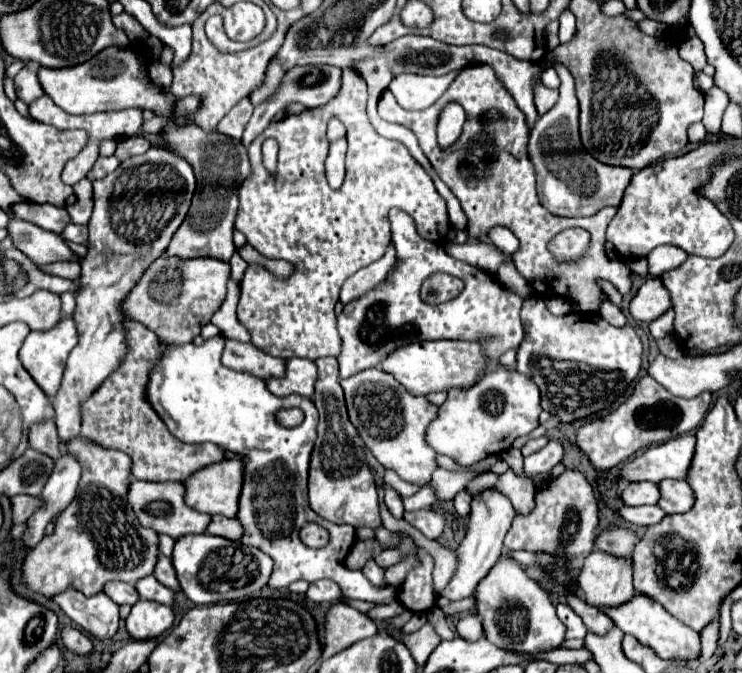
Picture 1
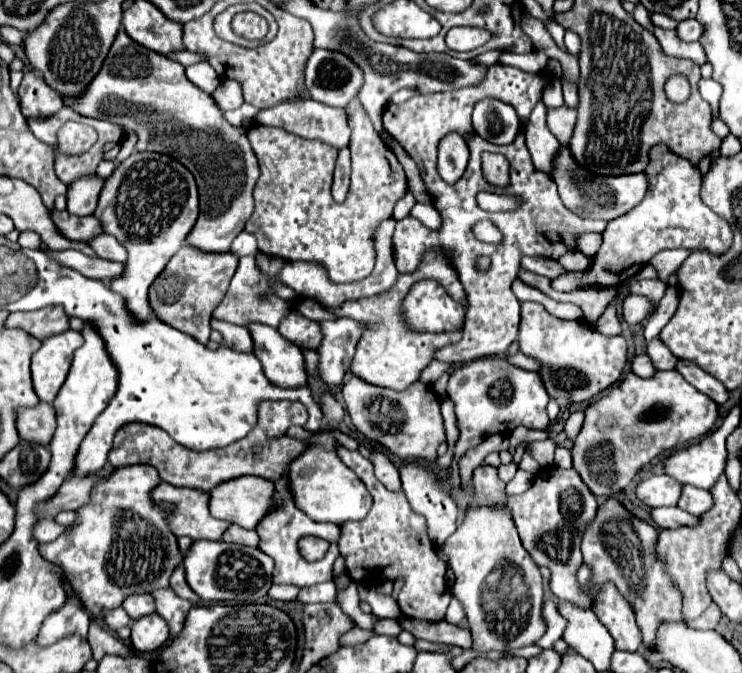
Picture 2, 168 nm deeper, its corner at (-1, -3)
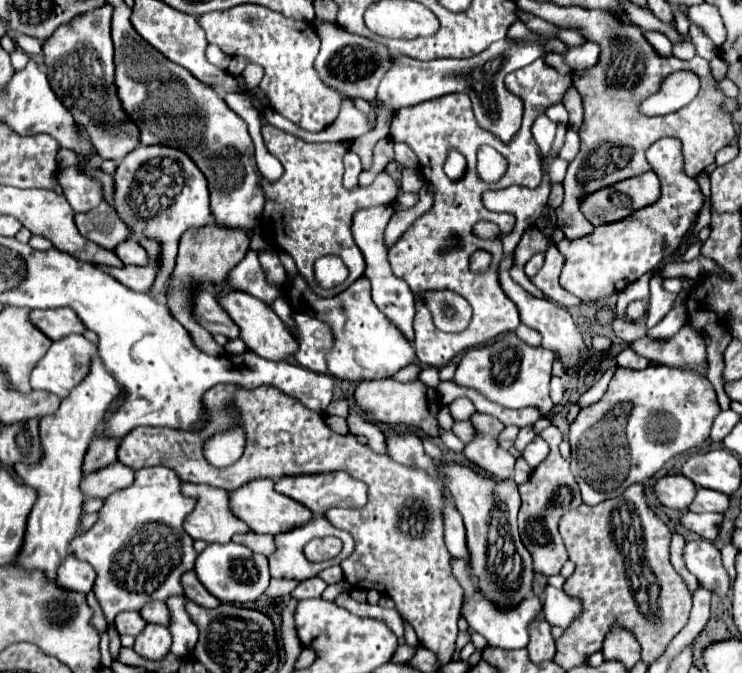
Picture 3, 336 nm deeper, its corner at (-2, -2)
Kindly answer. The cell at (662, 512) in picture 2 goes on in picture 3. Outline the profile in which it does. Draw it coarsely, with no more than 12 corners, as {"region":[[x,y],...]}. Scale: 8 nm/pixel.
{"region":[[684,512],[678,522],[706,540],[718,536],[724,514]]}

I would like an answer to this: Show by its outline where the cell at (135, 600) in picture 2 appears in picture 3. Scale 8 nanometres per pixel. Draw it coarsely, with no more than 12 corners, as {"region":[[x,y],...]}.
{"region":[[148,602],[140,610],[150,624],[168,626],[164,602]]}

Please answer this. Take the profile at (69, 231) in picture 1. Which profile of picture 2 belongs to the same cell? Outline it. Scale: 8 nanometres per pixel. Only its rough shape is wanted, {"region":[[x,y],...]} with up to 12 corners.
{"region":[[99,235],[89,245],[101,259],[127,259],[125,247],[113,235]]}

